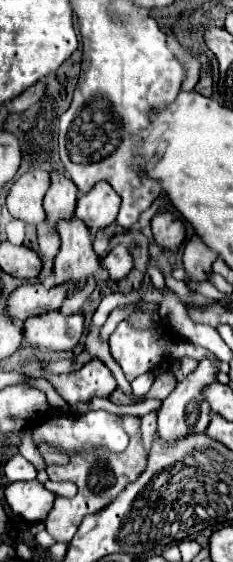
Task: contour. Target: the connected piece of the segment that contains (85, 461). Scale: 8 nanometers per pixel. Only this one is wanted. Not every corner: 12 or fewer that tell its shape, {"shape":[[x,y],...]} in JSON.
{"shape":[[124,416],[126,452],[90,448],[50,480],[72,480],[46,530],[70,544],[84,516],[104,510],[144,472],[140,418]]}

